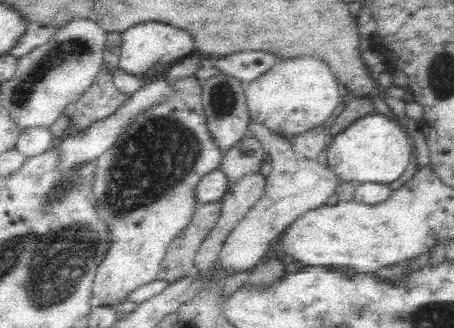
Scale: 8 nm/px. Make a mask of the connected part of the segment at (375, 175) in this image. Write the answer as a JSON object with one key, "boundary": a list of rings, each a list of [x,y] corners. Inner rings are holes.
{"boundary":[[[379,112],[355,120],[327,148],[328,167],[339,180],[352,184],[369,182],[389,186],[405,173],[410,156],[410,144],[401,127]]]}

